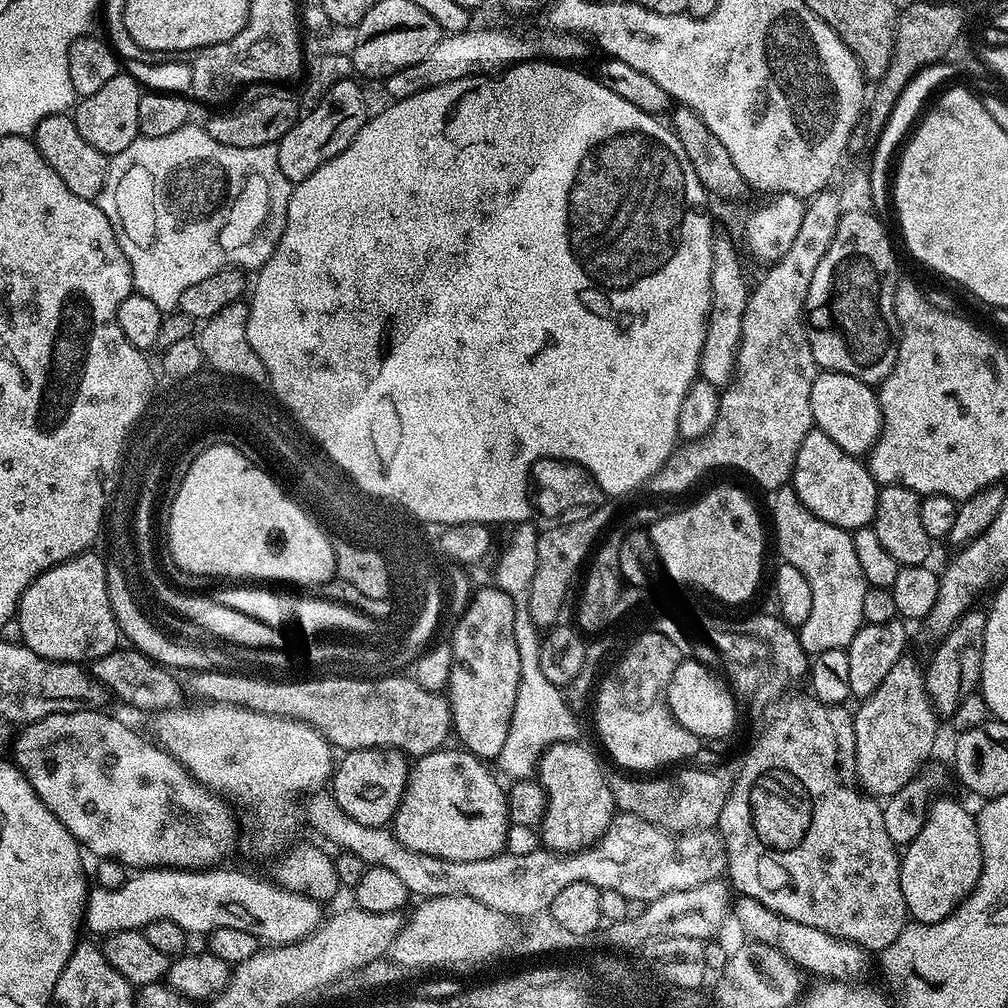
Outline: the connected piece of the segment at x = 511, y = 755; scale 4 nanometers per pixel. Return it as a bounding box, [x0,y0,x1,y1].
[498,659,573,778]

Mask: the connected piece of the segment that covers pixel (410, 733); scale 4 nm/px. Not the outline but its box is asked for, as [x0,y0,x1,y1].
[328,681,452,758]

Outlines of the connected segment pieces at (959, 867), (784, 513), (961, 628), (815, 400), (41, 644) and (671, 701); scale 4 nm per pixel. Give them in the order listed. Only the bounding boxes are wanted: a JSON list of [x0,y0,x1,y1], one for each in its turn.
[[900,796,983,924],[770,486,870,654],[924,607,988,718],[810,371,884,457],[15,550,122,662],[666,659,737,741]]

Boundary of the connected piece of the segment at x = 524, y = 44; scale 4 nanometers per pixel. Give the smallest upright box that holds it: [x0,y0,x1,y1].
[386,26,536,101]

